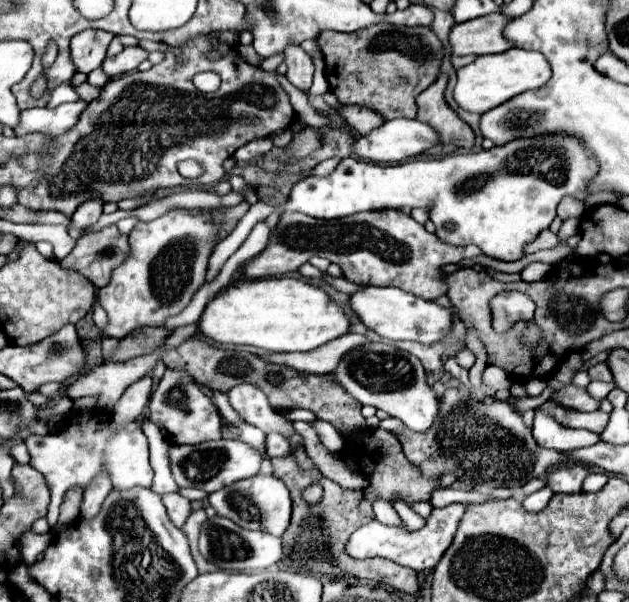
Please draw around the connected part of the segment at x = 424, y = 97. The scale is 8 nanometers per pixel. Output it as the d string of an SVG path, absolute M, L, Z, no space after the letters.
M439 75L439 79L429 85L423 93L417 97L417 117L419 121L431 125L437 129L441 143L453 143L463 149L471 149L475 145L475 135L467 123L463 123L445 103L443 93L447 87L447 75Z

